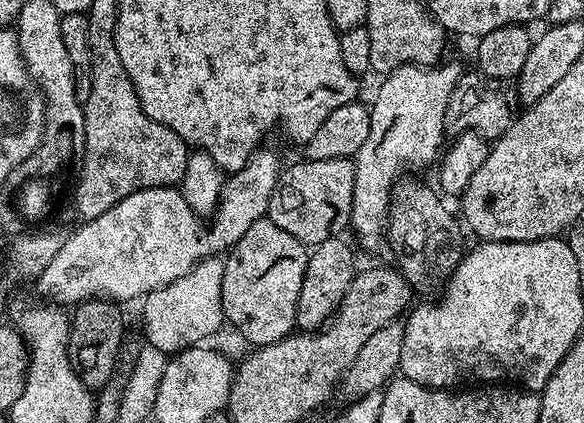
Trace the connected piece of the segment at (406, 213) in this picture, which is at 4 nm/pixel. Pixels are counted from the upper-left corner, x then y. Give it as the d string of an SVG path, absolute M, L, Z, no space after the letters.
M411 180L396 182L395 189L391 191L391 211L387 214L385 242L386 245L391 245L391 254L396 262L394 265L404 280L411 285L412 291L416 295L423 294L419 296L435 296L442 291L447 279L463 259L465 245L463 246L463 234L459 231L461 222L458 217L455 219L453 215L447 214L447 206L442 202L444 199L434 189L431 191L423 182L407 181Z

